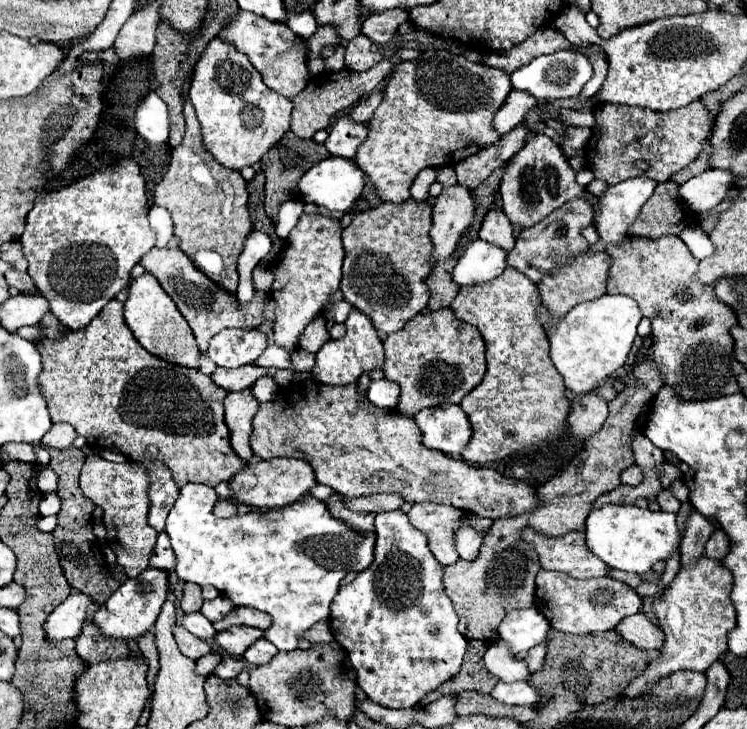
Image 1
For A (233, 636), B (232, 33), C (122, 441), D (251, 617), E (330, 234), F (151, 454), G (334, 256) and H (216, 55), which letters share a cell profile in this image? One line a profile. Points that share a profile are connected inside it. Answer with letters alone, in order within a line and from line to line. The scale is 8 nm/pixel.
A
B
C F
D
E G
H

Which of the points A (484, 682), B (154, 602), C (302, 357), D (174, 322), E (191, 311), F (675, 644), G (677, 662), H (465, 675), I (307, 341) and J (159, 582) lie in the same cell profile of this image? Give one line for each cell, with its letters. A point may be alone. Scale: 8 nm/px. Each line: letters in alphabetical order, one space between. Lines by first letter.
A H
B J
C
D
E
F G
I

